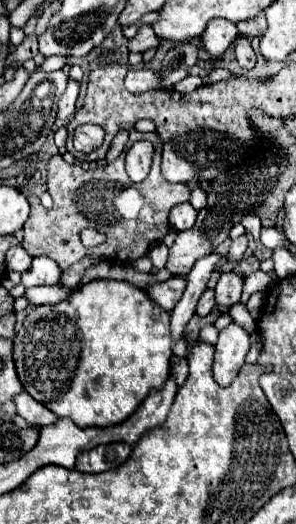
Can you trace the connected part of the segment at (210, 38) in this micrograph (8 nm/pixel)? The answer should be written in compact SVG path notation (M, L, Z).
M213 19L209 21L205 33L203 33L203 43L205 49L209 51L211 57L219 57L237 37L237 27L235 23L227 21L227 19Z

